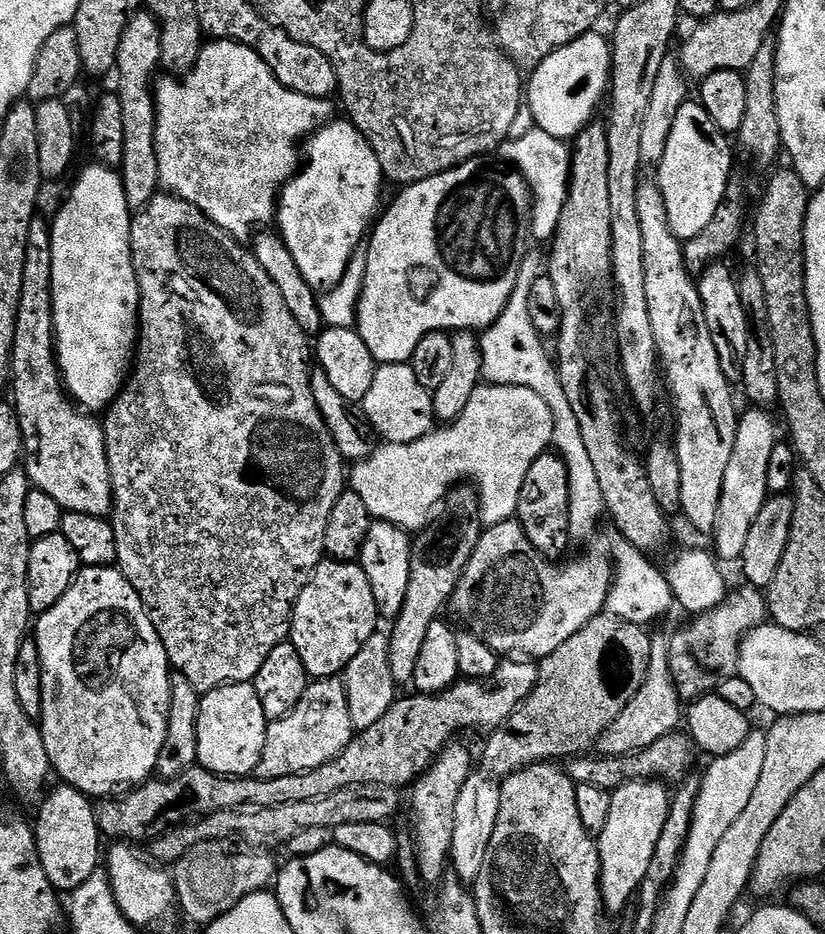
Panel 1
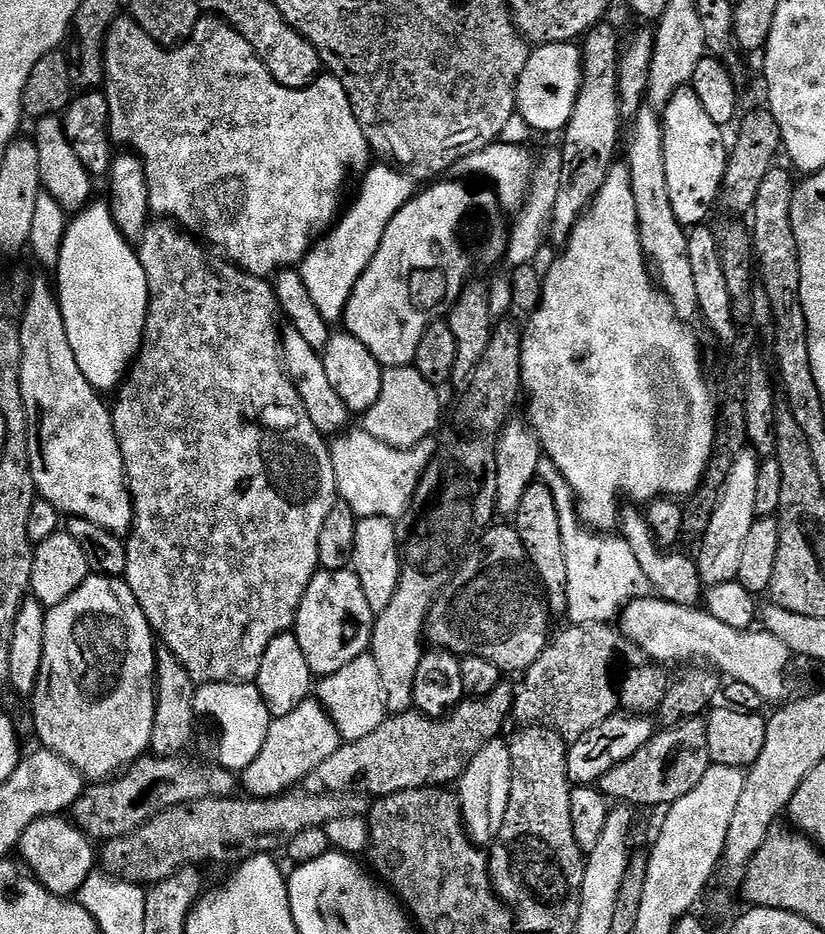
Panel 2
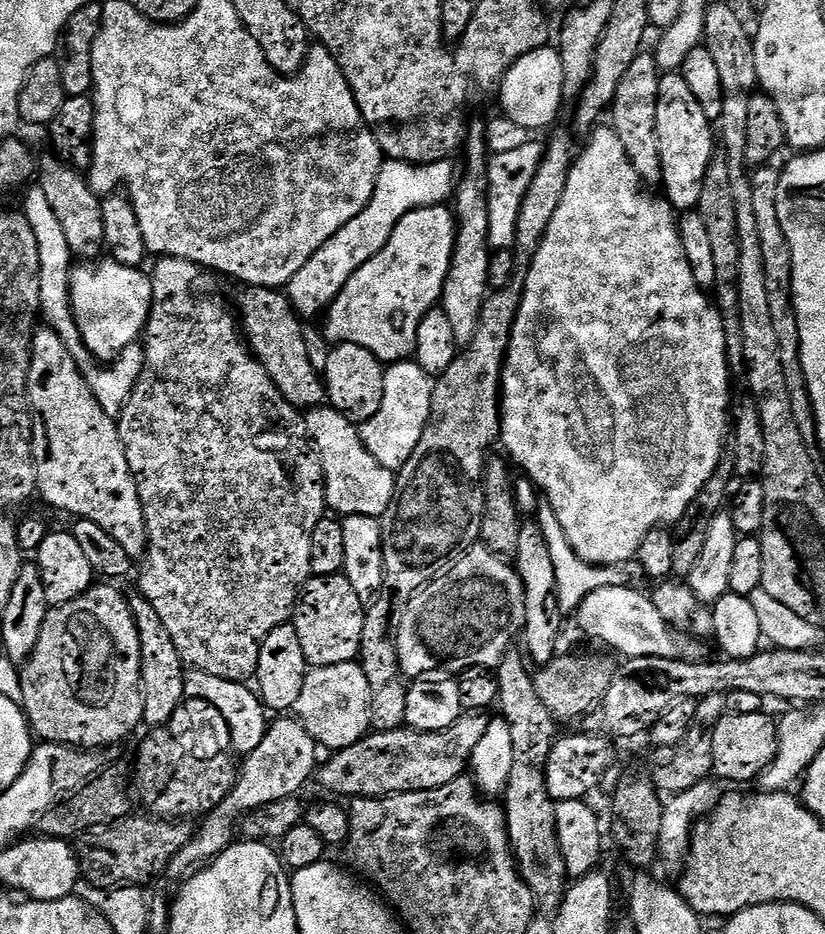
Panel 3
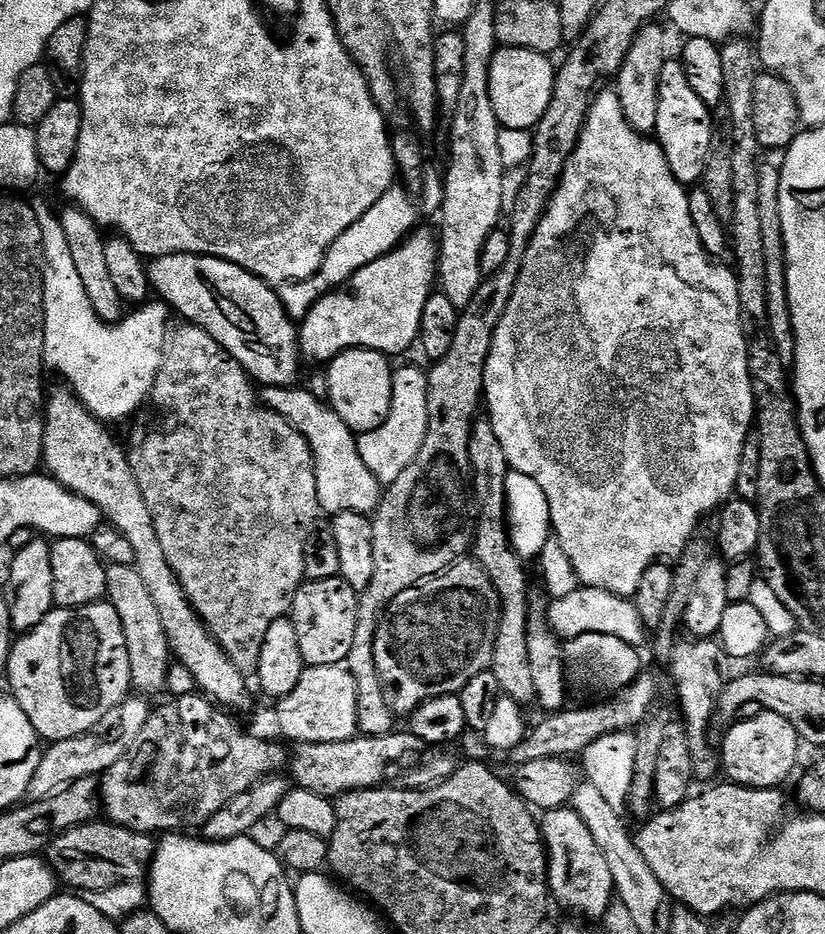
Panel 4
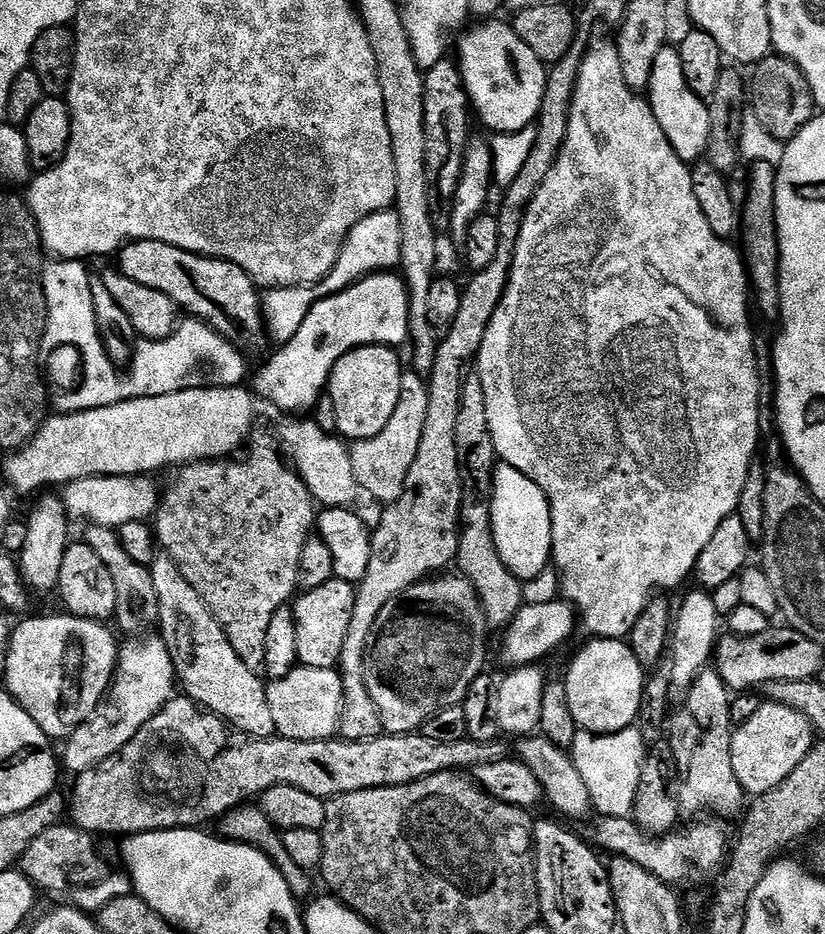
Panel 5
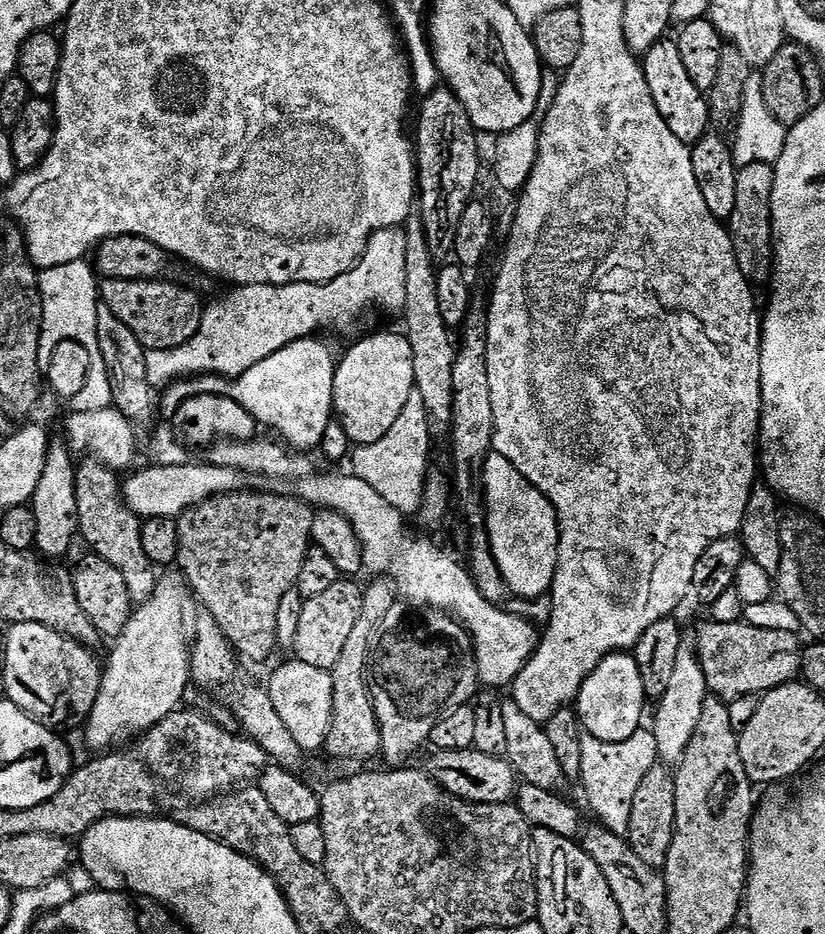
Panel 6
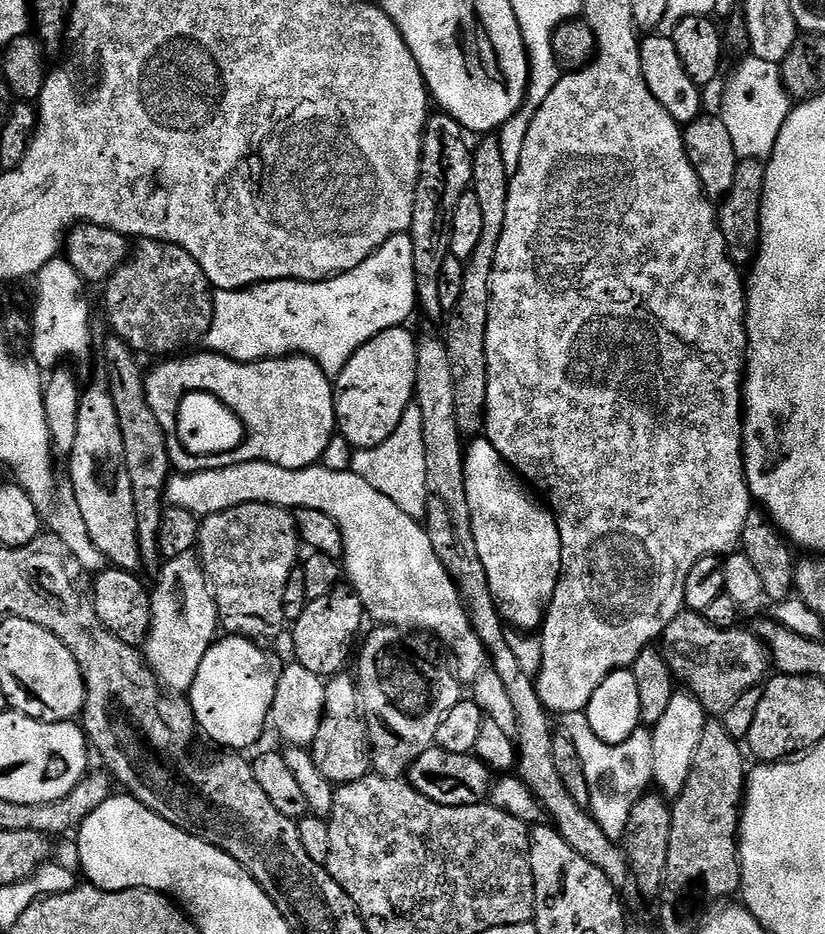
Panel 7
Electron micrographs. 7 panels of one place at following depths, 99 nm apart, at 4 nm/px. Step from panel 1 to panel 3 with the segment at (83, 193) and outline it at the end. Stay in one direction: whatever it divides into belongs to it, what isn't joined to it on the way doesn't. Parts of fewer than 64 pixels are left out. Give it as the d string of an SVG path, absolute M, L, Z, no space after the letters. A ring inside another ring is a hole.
M111 258L101 259L99 264L84 262L73 267L71 304L72 312L76 317L76 325L88 351L97 361L111 362L116 360L129 345L137 343L141 339L148 323L148 316L152 313L152 281L145 273L143 276L143 271L140 268L122 266Z

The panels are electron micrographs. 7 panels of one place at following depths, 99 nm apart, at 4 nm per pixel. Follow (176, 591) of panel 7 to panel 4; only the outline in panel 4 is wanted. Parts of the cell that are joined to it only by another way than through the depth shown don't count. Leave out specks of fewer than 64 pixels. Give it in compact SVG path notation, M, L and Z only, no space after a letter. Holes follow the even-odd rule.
M129 698L115 712L102 718L100 725L85 736L49 743L28 787L28 796L32 800L57 796L69 784L87 776L99 777L107 772L110 766L114 766L114 762L118 762L128 753L130 746L134 746L134 738L142 734L142 726L146 726L150 715L148 704L149 701L144 698Z

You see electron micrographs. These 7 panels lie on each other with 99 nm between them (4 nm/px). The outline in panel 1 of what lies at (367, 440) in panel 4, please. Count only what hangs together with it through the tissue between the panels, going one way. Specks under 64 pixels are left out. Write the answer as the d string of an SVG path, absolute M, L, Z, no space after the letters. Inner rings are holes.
M411 363L382 364L377 367L374 382L362 402L362 408L370 423L376 427L381 441L390 444L409 444L433 431L436 411L432 405L432 393L418 382Z

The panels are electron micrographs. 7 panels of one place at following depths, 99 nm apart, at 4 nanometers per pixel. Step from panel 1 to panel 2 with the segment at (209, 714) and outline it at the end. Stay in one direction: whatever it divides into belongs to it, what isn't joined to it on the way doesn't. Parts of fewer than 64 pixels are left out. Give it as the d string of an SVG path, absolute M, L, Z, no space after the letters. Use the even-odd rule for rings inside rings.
M228 681L201 684L195 692L194 706L199 717L208 716L220 724L219 749L216 752L219 767L238 774L258 758L258 753L266 742L266 735L269 734L269 726L274 718L269 714L269 708L255 683Z

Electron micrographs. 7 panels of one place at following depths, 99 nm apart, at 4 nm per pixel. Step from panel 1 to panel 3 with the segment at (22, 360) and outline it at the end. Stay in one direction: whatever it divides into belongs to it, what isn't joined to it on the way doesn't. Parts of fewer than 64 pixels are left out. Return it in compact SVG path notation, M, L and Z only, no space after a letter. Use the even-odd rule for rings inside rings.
M37 327L32 343L30 378L28 379L28 401L32 403L32 425L34 426L34 466L38 474L39 499L44 499L52 508L69 512L72 518L98 522L114 542L125 548L134 562L143 561L148 555L148 531L146 518L142 514L142 502L138 498L138 486L126 462L126 450L120 437L120 425L102 406L90 390L86 378L80 373L74 354L66 342L52 327Z

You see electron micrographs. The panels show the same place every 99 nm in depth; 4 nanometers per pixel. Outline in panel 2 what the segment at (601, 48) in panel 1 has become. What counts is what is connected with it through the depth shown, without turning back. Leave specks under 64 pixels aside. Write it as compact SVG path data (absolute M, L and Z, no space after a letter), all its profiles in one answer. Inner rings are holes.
M575 43L541 44L531 49L526 70L522 70L520 81L516 87L516 106L519 119L524 119L536 132L563 133L570 122L570 114L574 114L574 102L580 93L582 78L584 77L584 61L582 52Z

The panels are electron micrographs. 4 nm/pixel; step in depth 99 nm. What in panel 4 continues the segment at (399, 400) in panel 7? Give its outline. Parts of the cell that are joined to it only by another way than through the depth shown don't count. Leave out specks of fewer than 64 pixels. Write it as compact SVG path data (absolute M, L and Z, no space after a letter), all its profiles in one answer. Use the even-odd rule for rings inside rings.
M351 348L338 354L327 365L326 375L329 380L329 398L327 403L346 422L351 432L357 434L378 430L390 414L392 401L392 374L394 364L383 352L369 348Z

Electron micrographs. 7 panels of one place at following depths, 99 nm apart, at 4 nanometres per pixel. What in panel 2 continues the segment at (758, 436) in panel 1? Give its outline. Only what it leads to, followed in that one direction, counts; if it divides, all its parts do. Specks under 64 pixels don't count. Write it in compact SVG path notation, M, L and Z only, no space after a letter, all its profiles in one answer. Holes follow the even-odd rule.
M745 450L734 458L734 466L730 466L730 474L726 474L724 488L720 492L720 501L714 510L714 518L710 518L710 526L706 526L706 534L699 541L700 556L695 557L700 577L705 585L731 584L736 580L738 566L742 555L742 546L750 534L750 526L758 519L754 510L756 499L758 470L760 460L755 452Z

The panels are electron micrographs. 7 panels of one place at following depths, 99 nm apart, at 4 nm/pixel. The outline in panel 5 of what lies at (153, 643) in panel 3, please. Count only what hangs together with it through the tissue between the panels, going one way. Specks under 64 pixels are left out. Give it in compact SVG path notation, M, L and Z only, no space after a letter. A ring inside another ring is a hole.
M89 527L86 543L106 562L110 570L110 578L114 578L114 588L118 590L118 606L114 617L115 623L120 623L119 631L125 632L125 637L140 638L151 633L159 625L160 611L158 610L158 593L154 590L154 578L149 565L134 562L126 550L117 529Z

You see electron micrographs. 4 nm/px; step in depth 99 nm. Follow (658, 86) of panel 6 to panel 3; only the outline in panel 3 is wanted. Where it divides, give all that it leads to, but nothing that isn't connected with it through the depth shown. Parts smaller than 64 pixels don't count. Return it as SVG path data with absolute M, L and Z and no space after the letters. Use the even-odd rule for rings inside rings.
M679 71L665 72L658 90L658 142L662 158L662 192L677 213L699 209L706 170L712 161L714 128Z

